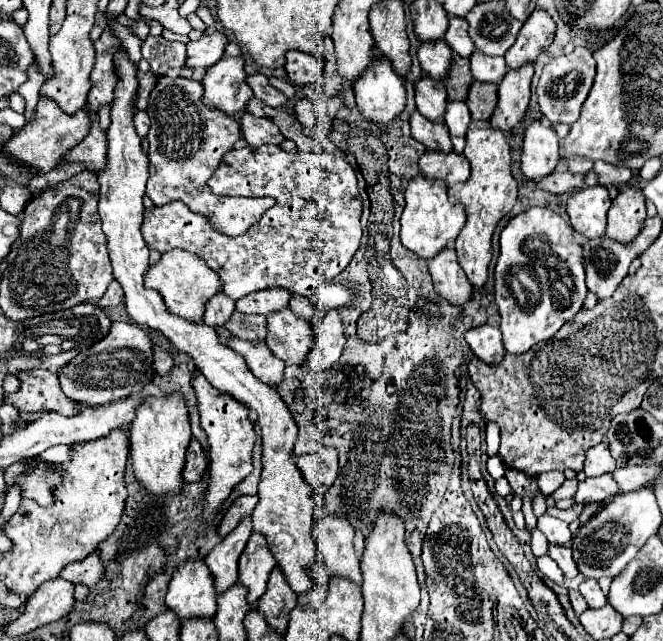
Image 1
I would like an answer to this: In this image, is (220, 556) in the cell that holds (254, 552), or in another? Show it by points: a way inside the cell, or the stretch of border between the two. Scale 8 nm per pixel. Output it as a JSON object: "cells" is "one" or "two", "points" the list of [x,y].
{"cells":"two","points":[[238,581],[239,559],[253,532]]}

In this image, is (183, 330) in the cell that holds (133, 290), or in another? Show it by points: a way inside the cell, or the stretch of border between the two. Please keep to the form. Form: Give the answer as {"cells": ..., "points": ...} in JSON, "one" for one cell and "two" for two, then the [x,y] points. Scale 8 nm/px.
{"cells":"one","points":[[156,321]]}

